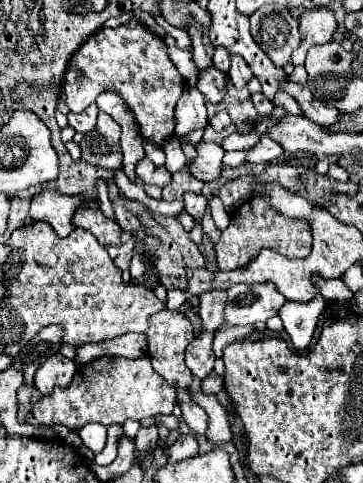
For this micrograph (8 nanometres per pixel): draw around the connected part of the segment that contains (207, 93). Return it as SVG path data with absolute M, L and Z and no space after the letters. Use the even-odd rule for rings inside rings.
M217 68L201 70L199 80L197 80L197 90L211 102L211 104L221 104L225 94L227 94L227 74L219 72Z

